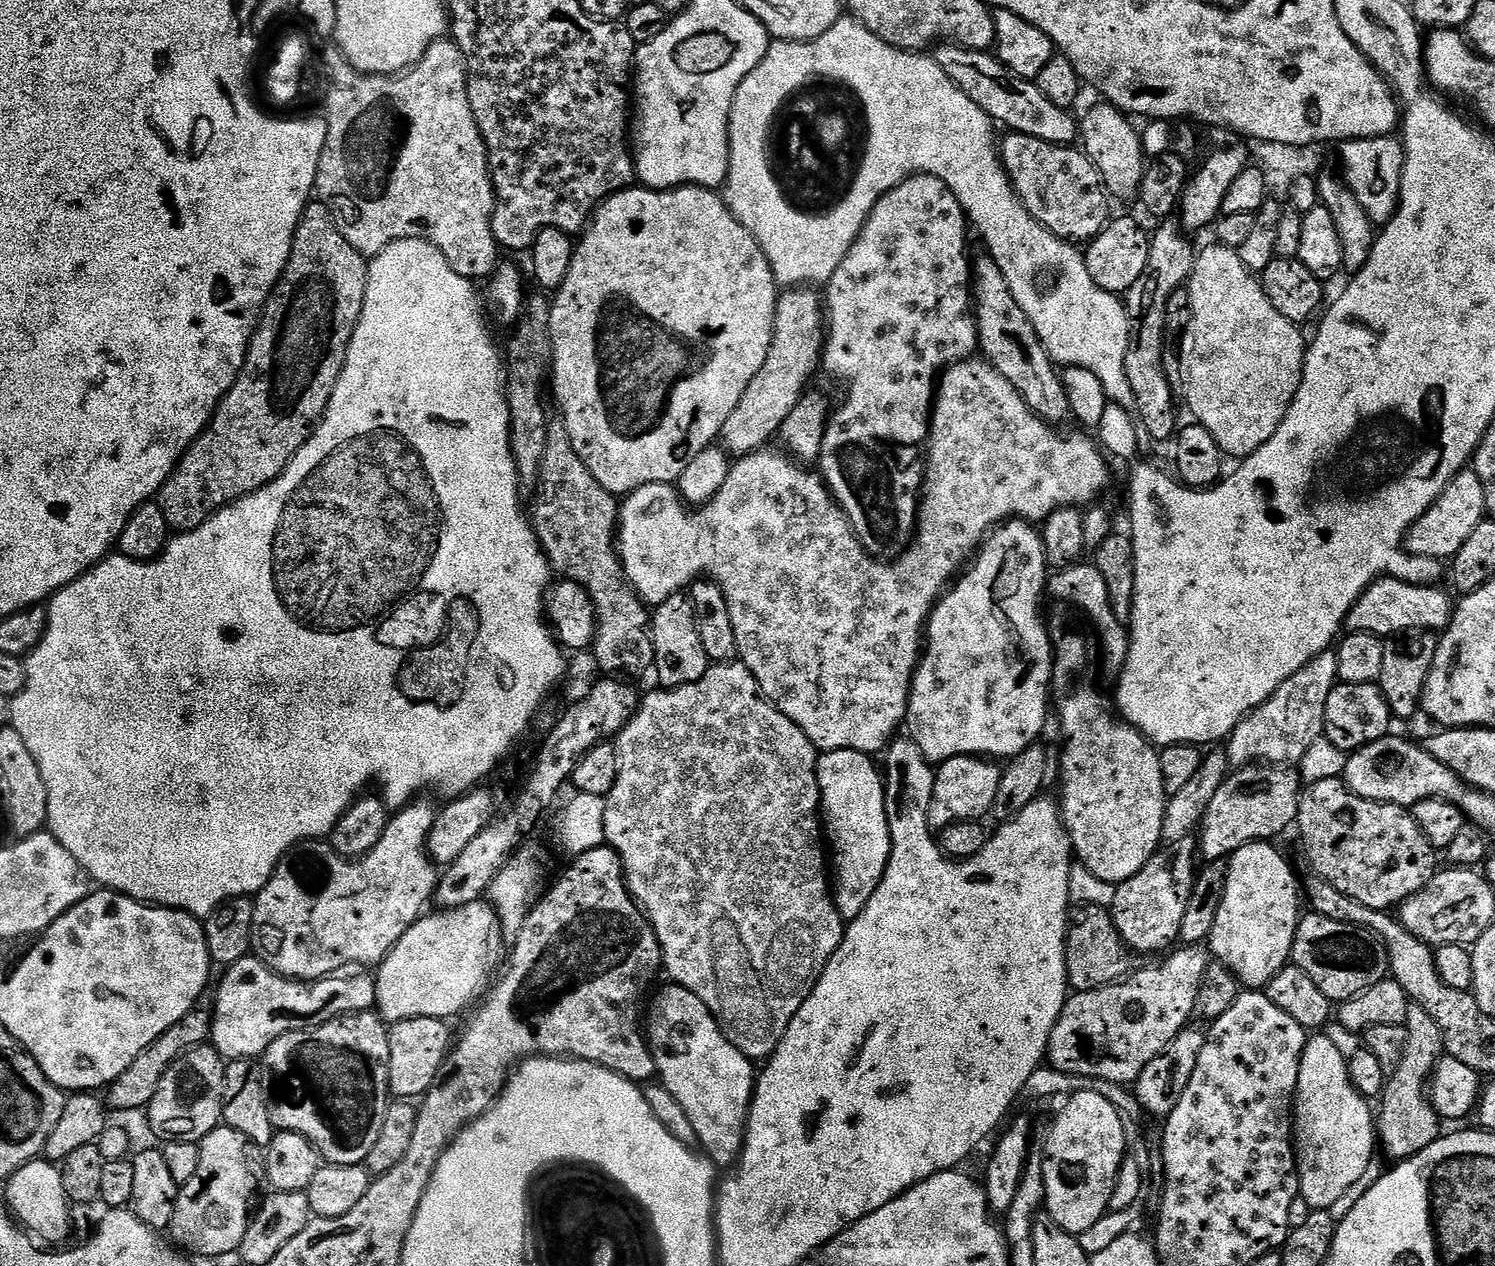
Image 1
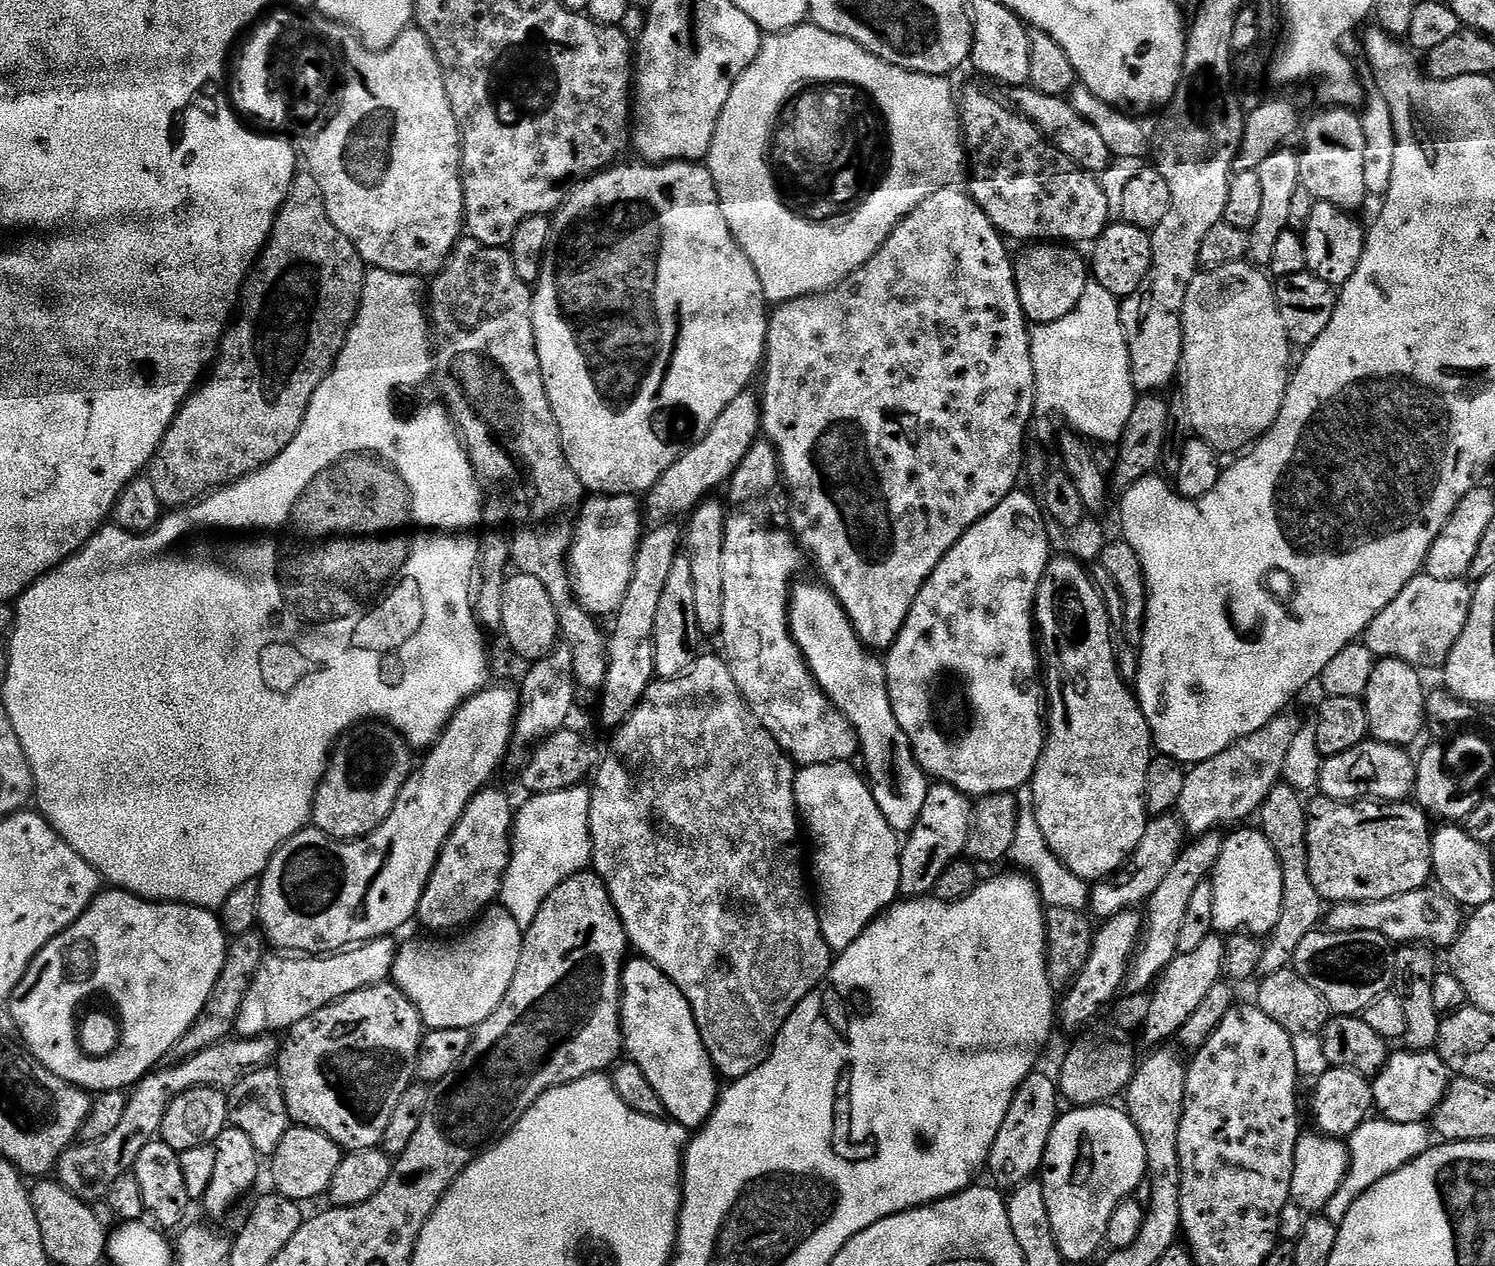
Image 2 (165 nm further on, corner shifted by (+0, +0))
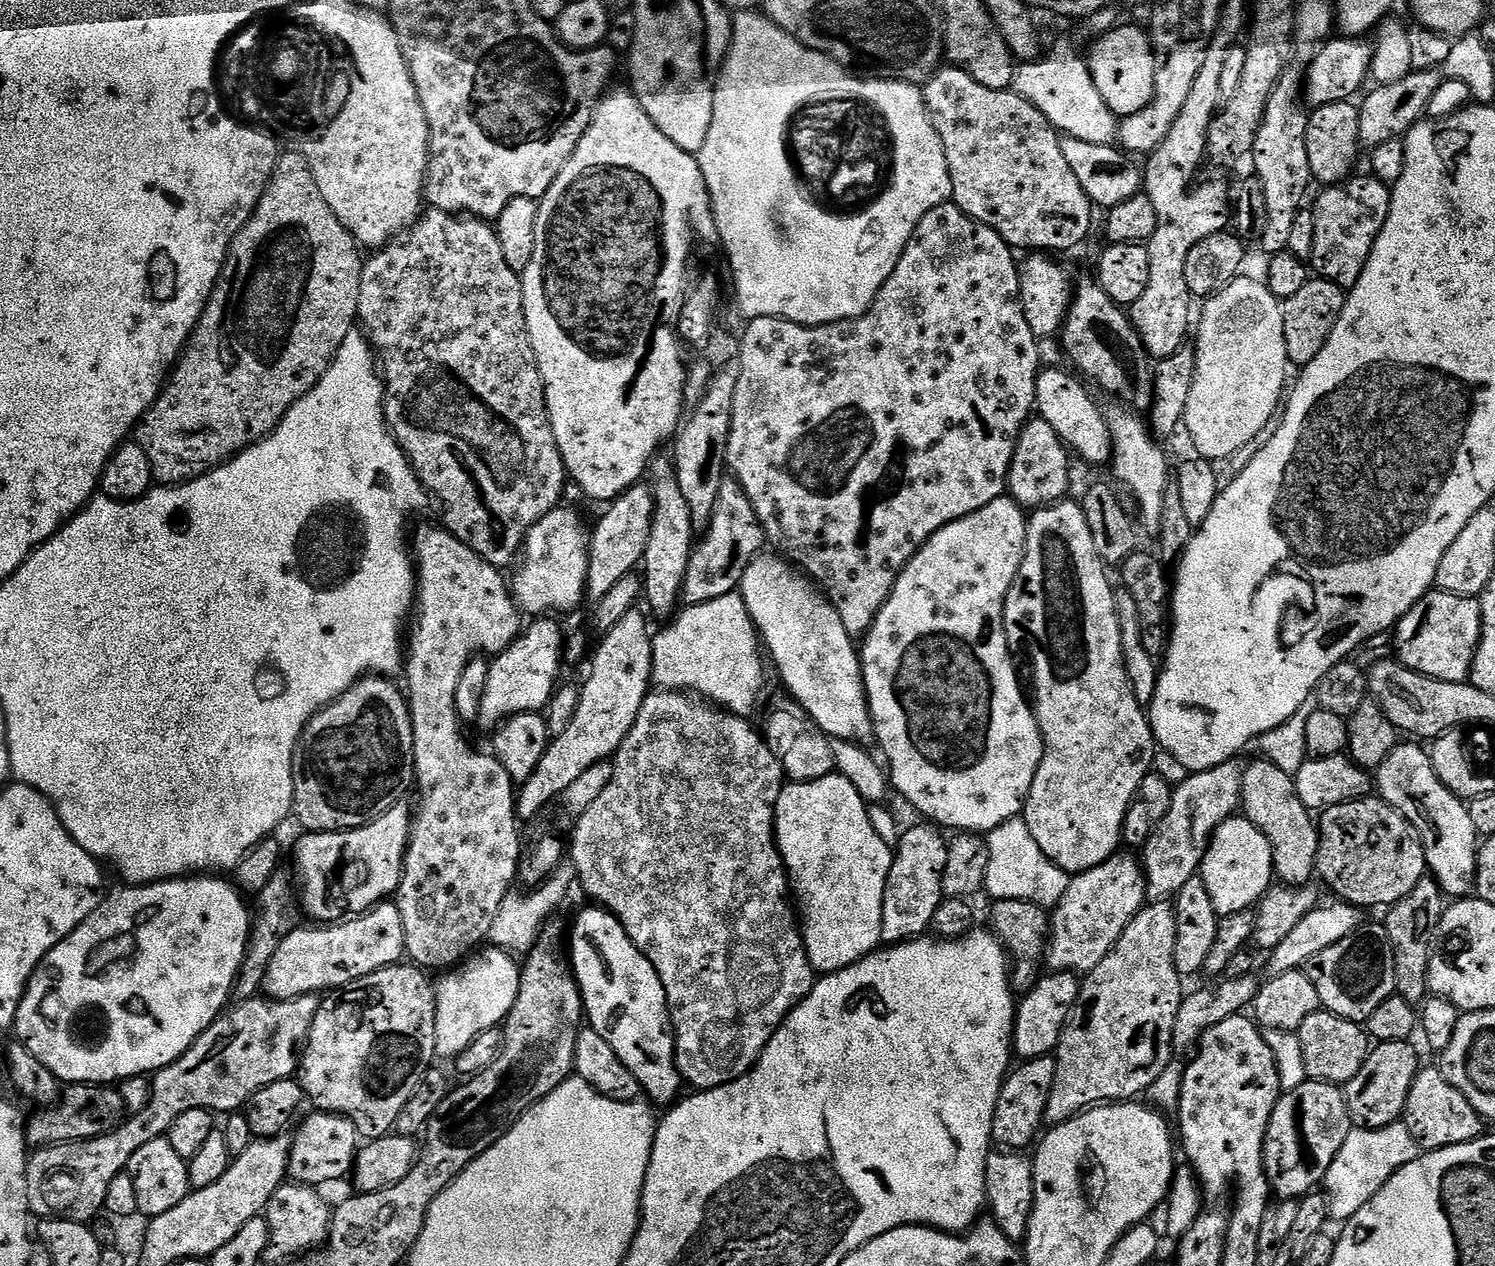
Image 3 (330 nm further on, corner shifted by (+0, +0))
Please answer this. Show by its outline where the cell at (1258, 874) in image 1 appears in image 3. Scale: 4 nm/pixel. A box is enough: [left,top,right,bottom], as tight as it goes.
[1198,815,1274,916]

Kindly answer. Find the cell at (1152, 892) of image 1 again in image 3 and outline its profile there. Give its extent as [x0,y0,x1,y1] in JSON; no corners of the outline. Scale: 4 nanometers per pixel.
[1012,974,1081,1061]

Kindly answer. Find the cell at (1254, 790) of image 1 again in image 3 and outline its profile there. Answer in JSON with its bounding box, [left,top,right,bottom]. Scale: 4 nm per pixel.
[1044,902,1186,1126]

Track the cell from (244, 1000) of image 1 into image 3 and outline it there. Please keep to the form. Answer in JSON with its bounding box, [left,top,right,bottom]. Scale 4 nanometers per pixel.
[263,902,405,1000]

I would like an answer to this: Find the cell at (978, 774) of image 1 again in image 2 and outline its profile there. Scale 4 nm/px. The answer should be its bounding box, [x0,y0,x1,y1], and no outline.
[900,782,973,898]

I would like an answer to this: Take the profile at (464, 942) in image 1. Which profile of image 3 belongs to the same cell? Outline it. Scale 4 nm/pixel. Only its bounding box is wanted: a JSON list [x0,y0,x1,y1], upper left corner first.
[435,946,521,1057]

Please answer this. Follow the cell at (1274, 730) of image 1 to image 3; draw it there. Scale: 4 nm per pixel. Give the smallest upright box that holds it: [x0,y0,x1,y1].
[1142,762,1241,902]

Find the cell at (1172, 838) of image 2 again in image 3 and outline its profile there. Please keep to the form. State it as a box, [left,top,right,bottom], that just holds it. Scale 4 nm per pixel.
[1047,854,1146,974]

